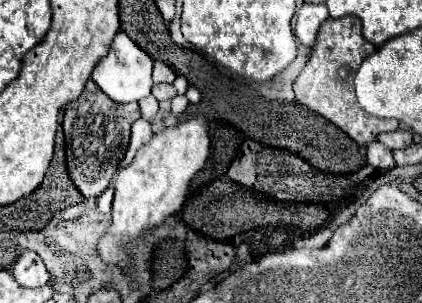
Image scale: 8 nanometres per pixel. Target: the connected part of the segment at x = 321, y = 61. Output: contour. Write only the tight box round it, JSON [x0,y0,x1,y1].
[293,16,399,144]

